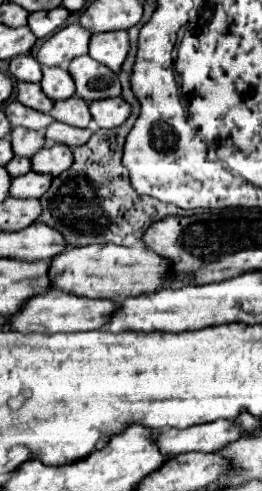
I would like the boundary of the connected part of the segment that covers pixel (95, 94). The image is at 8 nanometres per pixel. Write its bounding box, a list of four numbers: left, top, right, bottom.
[68,54,122,102]

